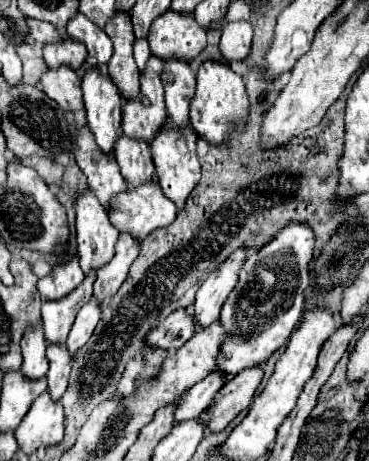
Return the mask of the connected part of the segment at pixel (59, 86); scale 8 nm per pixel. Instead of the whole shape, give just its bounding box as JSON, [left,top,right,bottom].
[41,66,83,112]

